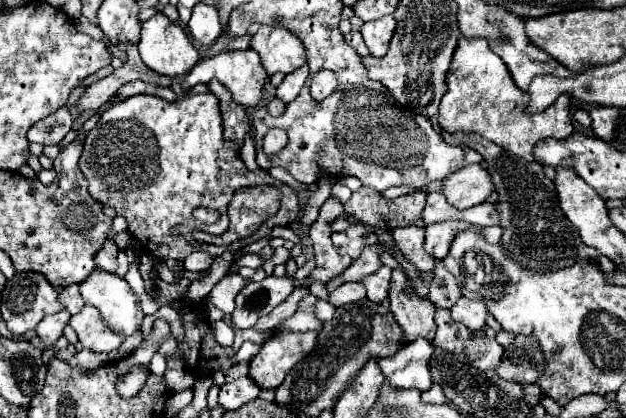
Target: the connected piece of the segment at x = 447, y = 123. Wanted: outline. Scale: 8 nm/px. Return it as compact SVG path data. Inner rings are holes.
M462 38L454 52L450 70L448 70L448 92L442 96L438 122L448 132L476 132L490 142L502 146L504 150L524 158L532 158L532 148L542 138L556 138L562 140L572 134L572 120L570 120L570 96L562 94L552 106L544 112L530 114L526 112L526 92L514 86L506 64L490 50L488 42L482 38Z

